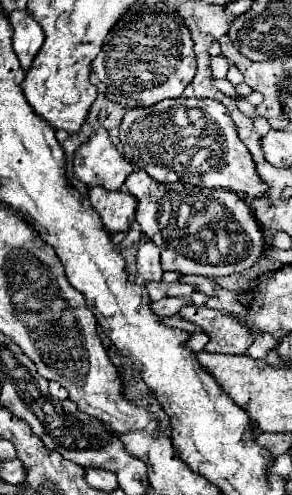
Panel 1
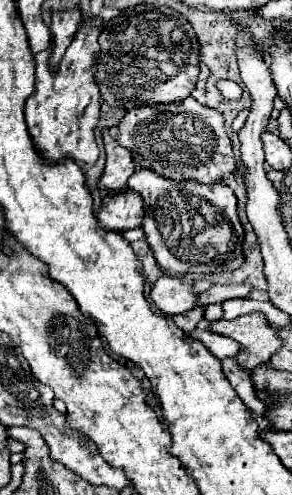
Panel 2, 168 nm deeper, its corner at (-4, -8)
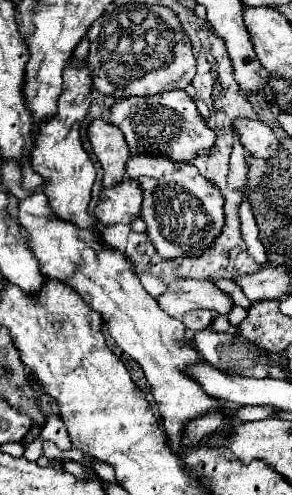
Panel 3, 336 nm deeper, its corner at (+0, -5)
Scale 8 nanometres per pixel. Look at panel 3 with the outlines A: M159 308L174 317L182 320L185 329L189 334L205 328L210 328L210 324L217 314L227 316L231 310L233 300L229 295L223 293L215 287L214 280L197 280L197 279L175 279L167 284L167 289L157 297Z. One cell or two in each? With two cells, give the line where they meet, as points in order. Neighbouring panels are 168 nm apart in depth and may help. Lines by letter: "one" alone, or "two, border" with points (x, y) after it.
A: two, border (218, 313), (210, 309), (196, 309), (187, 312), (182, 319)

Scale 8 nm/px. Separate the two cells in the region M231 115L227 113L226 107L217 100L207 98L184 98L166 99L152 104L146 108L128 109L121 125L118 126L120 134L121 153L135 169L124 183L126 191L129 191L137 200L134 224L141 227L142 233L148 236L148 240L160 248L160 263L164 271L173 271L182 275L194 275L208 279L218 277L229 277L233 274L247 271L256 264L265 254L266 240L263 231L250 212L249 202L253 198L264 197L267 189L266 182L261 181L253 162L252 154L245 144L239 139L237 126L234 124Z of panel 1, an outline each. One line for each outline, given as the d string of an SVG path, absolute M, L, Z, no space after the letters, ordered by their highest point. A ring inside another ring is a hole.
M179 97L161 100L146 108L128 109L121 125L118 126L121 153L131 165L134 165L135 169L144 170L160 183L182 182L209 189L232 190L248 201L264 197L267 189L266 182L261 181L252 154L239 139L237 126L233 121L221 102L207 98Z
M141 169L134 170L127 177L124 187L137 200L134 224L141 227L148 240L160 248L160 263L164 271L208 279L229 277L247 271L265 254L264 232L252 216L248 200L232 190L209 189L182 182L160 183Z

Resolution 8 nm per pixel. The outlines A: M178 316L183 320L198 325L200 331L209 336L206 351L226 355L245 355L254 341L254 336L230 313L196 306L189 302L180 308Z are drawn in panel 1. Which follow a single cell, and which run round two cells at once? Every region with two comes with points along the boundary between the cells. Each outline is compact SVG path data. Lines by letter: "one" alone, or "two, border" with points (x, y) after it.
A: one

